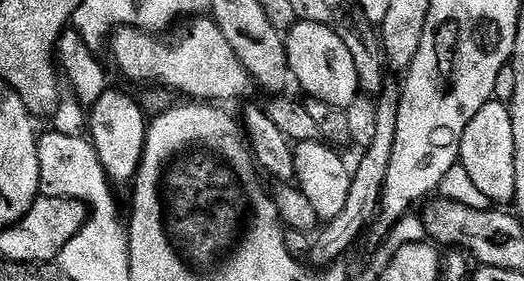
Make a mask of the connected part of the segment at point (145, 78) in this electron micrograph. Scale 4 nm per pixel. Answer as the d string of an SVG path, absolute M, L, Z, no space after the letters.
M199 17L194 20L195 23L187 32L184 33L183 39L163 39L167 37L160 37L158 34L150 31L143 31L139 27L121 27L114 32L115 41L111 45L112 51L115 53L115 59L119 62L119 67L128 75L129 78L133 79L137 83L160 83L163 87L172 87L175 91L180 91L181 94L187 95L183 97L190 97L195 101L227 101L223 99L239 99L242 95L247 95L253 88L253 78L247 68L243 66L242 60L235 52L234 46L231 41L227 38L226 32L223 31L223 24L216 21L211 17Z

